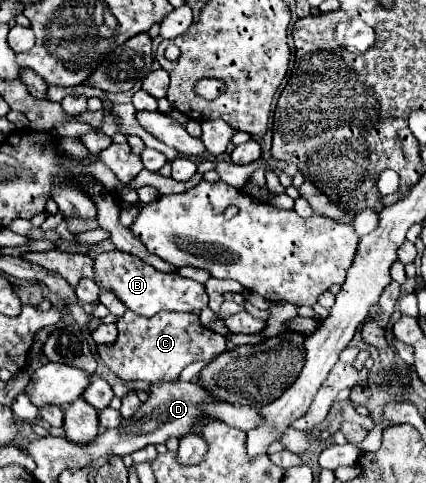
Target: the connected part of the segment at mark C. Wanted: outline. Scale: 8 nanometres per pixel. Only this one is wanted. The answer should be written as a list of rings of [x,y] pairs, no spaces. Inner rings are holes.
[[[126,310],[116,326],[116,342],[100,344],[98,356],[124,382],[176,380],[180,372],[194,360],[210,362],[228,348],[226,338],[202,326],[198,314],[192,312],[158,312],[152,318],[144,318],[132,310]]]

